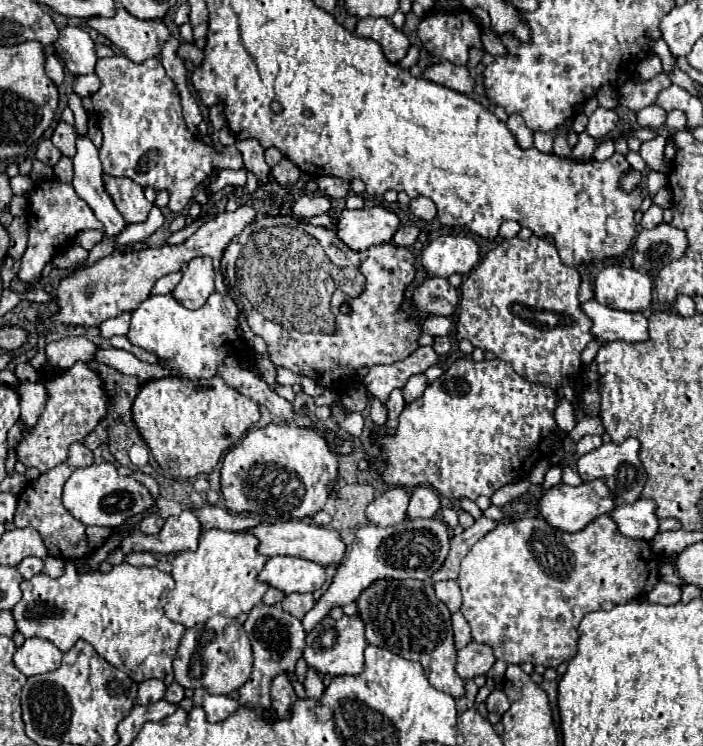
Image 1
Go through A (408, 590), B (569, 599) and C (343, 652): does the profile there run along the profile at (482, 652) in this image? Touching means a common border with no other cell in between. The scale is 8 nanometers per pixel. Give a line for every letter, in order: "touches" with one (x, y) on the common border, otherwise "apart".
A: touches (455, 668)
B: touches (487, 645)
C: apart

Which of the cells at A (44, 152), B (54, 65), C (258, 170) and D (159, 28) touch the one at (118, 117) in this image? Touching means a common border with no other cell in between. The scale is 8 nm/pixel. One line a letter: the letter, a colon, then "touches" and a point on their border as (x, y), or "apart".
A: apart
B: apart
C: touches (240, 153)
D: touches (141, 62)

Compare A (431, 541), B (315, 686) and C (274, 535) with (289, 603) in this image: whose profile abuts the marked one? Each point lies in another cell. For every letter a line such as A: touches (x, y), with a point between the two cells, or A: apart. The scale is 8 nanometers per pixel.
A: touches (308, 611)
B: apart
C: apart

